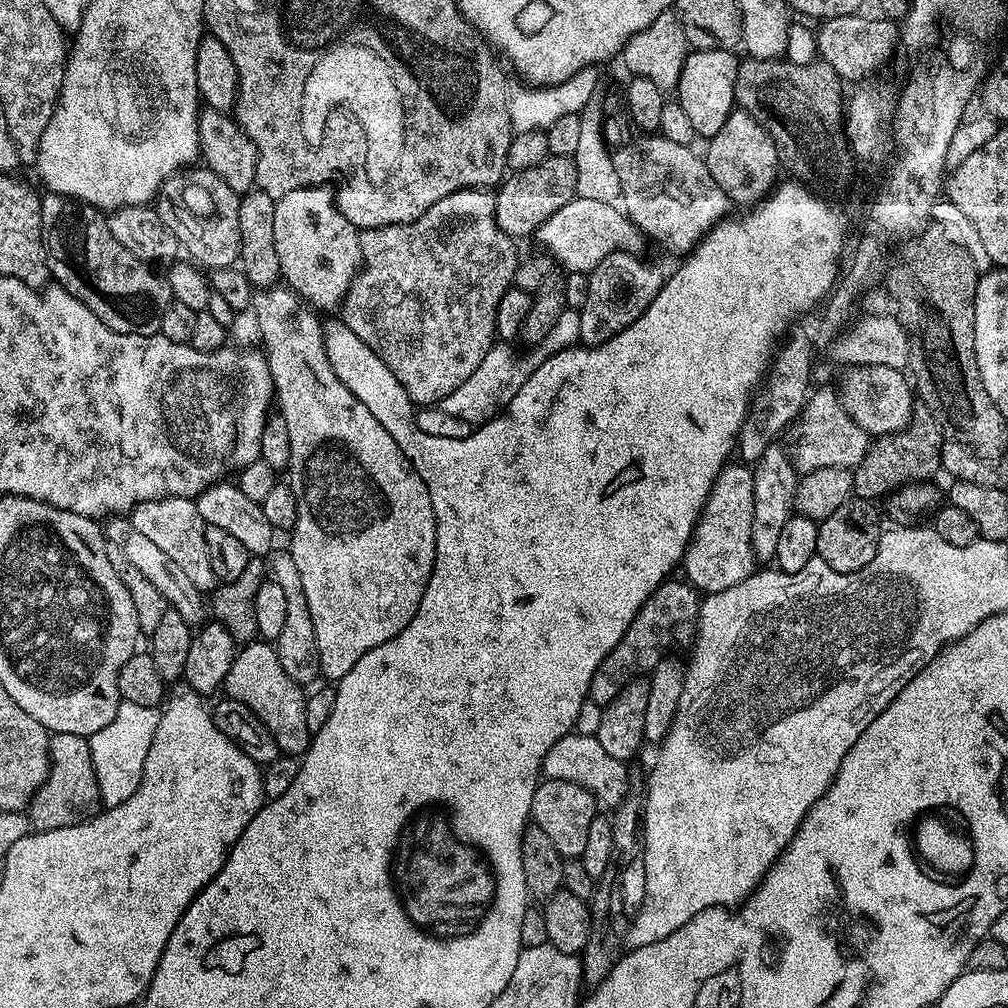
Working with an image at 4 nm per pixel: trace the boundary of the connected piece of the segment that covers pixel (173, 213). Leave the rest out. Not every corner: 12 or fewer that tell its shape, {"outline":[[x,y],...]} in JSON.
{"outline":[[203,166],[154,207],[201,269],[240,259],[240,196]]}

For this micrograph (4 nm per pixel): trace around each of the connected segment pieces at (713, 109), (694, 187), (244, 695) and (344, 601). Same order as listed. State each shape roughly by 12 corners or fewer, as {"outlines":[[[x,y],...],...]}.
{"outlines":[[[727,48],[689,51],[674,92],[697,137],[734,110],[740,65]],[[605,111],[622,211],[687,254],[729,215],[695,147]],[[271,643],[243,645],[226,674],[283,755],[307,752],[306,692]],[[252,293],[316,667],[416,616],[430,494],[342,386],[322,322]]]}

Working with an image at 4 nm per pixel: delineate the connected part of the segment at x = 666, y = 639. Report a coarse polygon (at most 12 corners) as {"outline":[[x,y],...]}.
{"outline":[[669,578],[606,654],[588,700],[609,704],[693,643],[702,596]]}

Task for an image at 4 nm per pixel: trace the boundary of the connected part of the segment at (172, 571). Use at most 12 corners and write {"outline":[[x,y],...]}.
{"outline":[[124,514],[109,515],[105,541],[138,566],[189,626],[206,616],[194,582]]}

